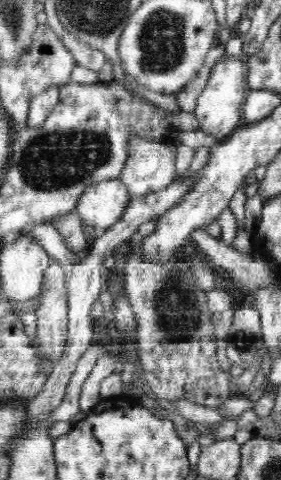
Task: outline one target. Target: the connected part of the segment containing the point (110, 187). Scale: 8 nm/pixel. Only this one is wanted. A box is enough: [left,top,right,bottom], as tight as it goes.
[75,178,130,231]

